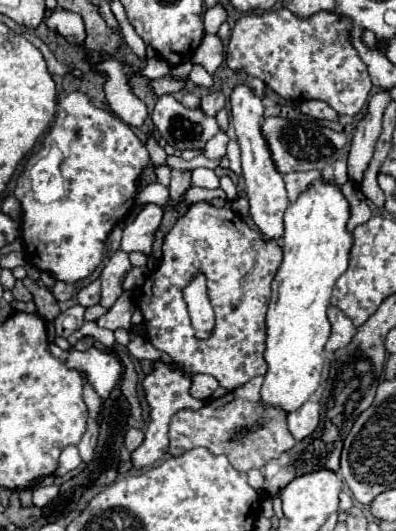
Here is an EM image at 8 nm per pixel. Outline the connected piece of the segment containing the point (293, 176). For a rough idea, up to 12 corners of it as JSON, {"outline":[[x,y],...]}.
{"outline":[[320,171],[284,175],[288,199],[294,203]]}

